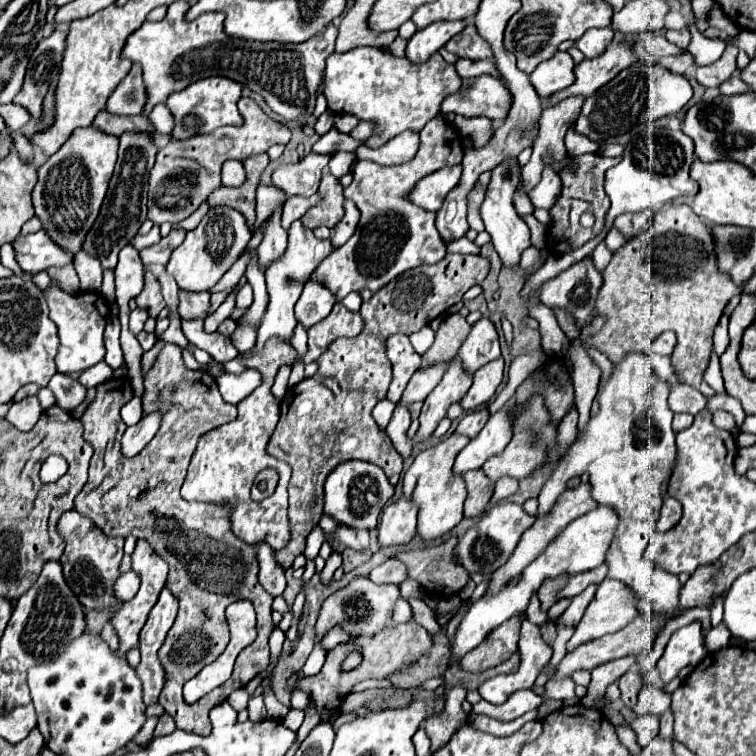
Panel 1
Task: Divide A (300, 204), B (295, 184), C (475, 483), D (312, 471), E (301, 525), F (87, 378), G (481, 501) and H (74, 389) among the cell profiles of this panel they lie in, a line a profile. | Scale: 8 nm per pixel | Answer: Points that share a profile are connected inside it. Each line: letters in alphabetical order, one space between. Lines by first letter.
A
B
C G
D E
F
H

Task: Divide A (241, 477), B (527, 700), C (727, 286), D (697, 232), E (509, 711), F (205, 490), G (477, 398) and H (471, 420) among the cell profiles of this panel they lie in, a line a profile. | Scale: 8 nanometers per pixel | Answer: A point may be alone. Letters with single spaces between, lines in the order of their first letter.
A F
B E
C D
G
H

